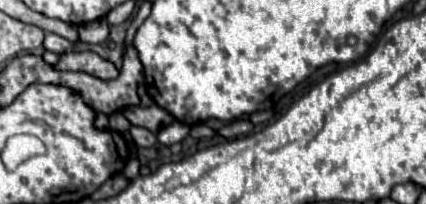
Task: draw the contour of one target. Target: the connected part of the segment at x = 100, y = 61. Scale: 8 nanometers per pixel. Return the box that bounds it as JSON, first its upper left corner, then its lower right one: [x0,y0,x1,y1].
[55,51,119,79]

